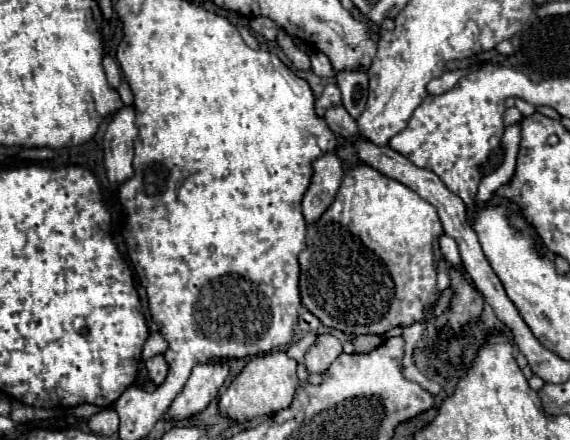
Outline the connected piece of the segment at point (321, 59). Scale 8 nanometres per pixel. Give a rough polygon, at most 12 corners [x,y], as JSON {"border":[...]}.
{"border":[[316,51],[312,72],[316,76],[336,74],[326,54]]}

